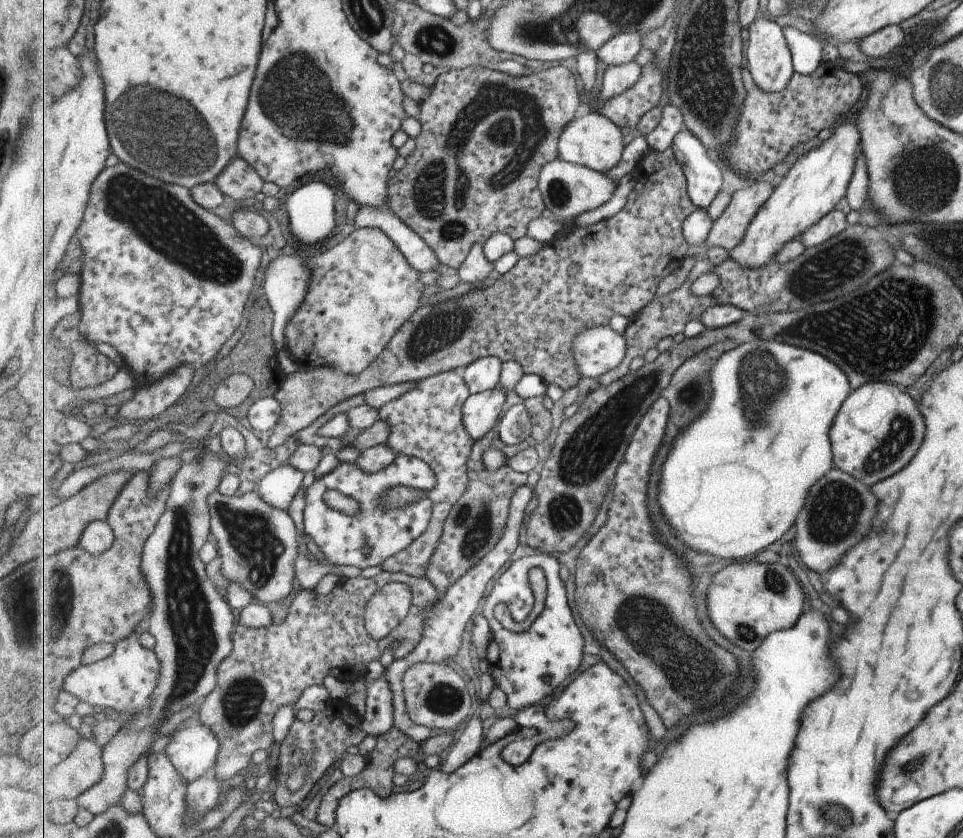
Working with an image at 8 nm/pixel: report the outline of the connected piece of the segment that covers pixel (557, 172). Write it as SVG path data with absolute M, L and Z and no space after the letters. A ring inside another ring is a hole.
M557 158L545 165L541 171L540 189L547 209L553 214L552 218L563 222L609 202L615 196L617 181L591 167Z

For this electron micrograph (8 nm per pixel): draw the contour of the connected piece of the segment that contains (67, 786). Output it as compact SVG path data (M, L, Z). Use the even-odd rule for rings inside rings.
M80 736L77 748L46 779L59 779L52 788L64 798L77 799L79 795L98 785L105 774L102 748L95 741Z

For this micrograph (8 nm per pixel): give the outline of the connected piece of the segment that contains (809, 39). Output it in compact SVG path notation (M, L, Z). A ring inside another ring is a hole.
M787 27L784 29L789 48L794 60L794 69L802 75L811 74L822 60L822 44L815 37L803 32L802 29Z

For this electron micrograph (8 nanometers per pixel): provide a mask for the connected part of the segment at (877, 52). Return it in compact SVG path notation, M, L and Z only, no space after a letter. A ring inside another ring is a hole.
M898 25L883 27L860 41L860 50L871 58L887 56L903 44L903 30Z

